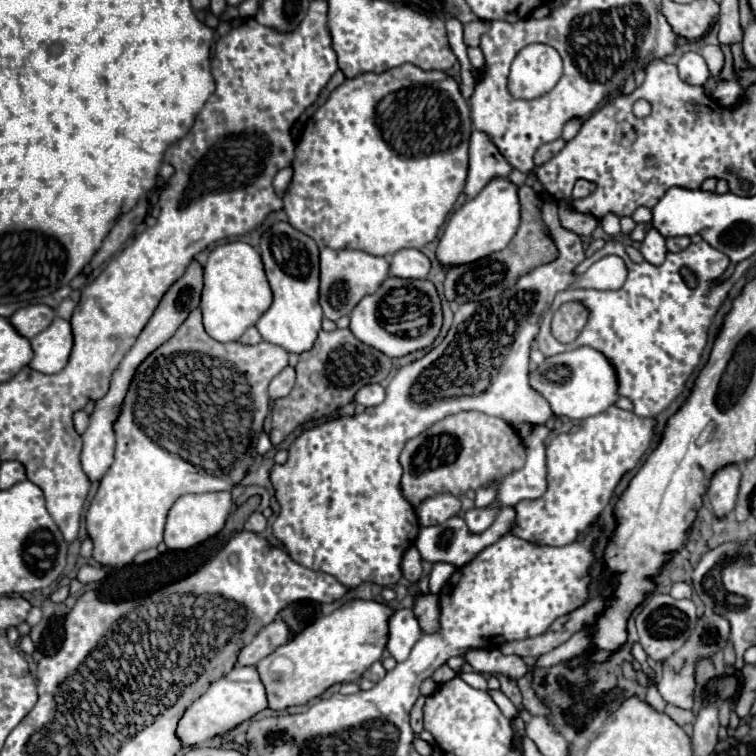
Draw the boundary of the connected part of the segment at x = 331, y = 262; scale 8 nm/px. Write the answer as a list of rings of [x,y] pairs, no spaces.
[[[322,248],[320,250],[320,304],[324,310],[324,316],[330,320],[338,320],[344,314],[350,314],[352,308],[370,292],[376,292],[382,286],[382,280],[386,280],[390,272],[390,266],[386,258],[372,256],[368,252],[360,250],[332,250]]]

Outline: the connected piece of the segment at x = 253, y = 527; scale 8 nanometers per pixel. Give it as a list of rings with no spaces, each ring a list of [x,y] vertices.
[[[254,512],[248,520],[246,520],[246,530],[250,532],[262,532],[266,528],[266,518],[262,516],[262,512]]]

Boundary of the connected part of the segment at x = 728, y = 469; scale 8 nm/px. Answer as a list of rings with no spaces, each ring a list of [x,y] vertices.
[[[726,464],[712,476],[708,484],[708,500],[716,516],[726,516],[730,510],[734,510],[740,478],[742,474],[738,464]]]

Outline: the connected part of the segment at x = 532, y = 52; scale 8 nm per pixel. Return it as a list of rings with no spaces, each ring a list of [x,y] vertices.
[[[530,44],[520,50],[510,66],[508,92],[514,98],[538,98],[554,88],[562,76],[560,54],[546,44]]]

